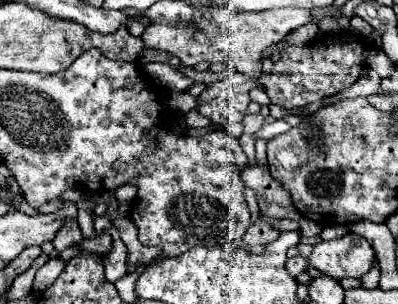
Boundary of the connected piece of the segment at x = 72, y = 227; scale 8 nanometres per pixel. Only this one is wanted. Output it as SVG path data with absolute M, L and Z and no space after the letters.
M67 220L65 226L59 230L59 234L55 236L53 246L55 246L57 252L63 252L69 244L79 242L79 240L83 240L83 236L81 236L81 230L79 230L77 222L75 222L75 220Z

